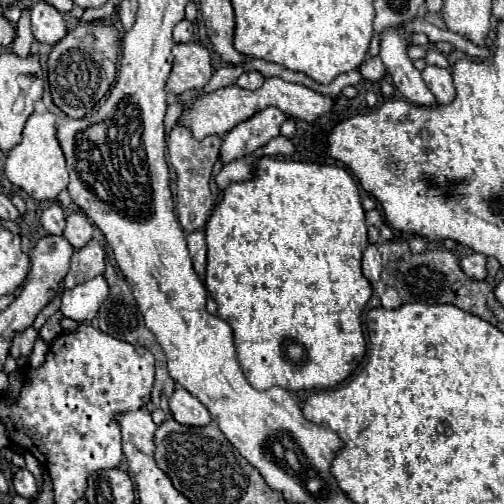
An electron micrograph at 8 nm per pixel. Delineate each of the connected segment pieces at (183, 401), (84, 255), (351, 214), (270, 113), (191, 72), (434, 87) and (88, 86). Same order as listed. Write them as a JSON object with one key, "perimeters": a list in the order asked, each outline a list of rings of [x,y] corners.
{"perimeters":[[[[176,387],[174,395],[170,397],[170,411],[174,419],[180,425],[190,425],[190,427],[202,427],[210,423],[210,413],[208,409],[194,397],[190,395],[184,387]]],[[[92,239],[74,253],[70,271],[64,279],[64,287],[72,289],[102,273],[104,273],[104,247],[96,239]]],[[[262,157],[256,165],[254,177],[250,181],[232,183],[224,189],[222,203],[212,211],[206,223],[206,243],[208,243],[208,265],[206,265],[206,279],[204,285],[214,301],[218,303],[218,315],[234,329],[234,343],[238,353],[238,363],[244,371],[248,383],[264,391],[272,385],[284,387],[288,391],[312,391],[312,389],[328,389],[342,383],[364,359],[366,341],[362,333],[362,309],[366,307],[372,287],[370,281],[360,271],[362,253],[368,247],[366,239],[366,223],[364,223],[364,209],[360,205],[358,187],[352,175],[342,167],[330,167],[320,163],[302,163],[302,161],[280,161],[272,157]]],[[[268,107],[250,117],[248,121],[242,121],[240,125],[236,125],[232,131],[226,133],[224,143],[220,147],[220,161],[224,165],[232,163],[252,153],[254,149],[266,145],[270,139],[280,135],[280,125],[284,121],[286,115],[276,107]]],[[[178,43],[172,49],[174,65],[166,81],[166,91],[178,95],[188,89],[202,89],[212,77],[210,53],[200,43]]],[[[426,65],[426,69],[422,71],[422,79],[428,85],[428,89],[434,93],[438,103],[442,105],[450,103],[456,97],[456,87],[452,81],[452,73],[448,69]]],[[[82,23],[62,41],[58,41],[48,57],[48,81],[54,103],[72,119],[80,119],[108,93],[116,79],[118,63],[118,31],[112,25]]]]}

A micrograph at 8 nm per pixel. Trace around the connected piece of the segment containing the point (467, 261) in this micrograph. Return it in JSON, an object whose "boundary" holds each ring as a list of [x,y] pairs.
{"boundary":[[[470,253],[470,255],[464,255],[462,261],[460,261],[460,267],[462,271],[472,277],[472,279],[478,279],[482,281],[486,277],[486,257],[482,253]]]}

